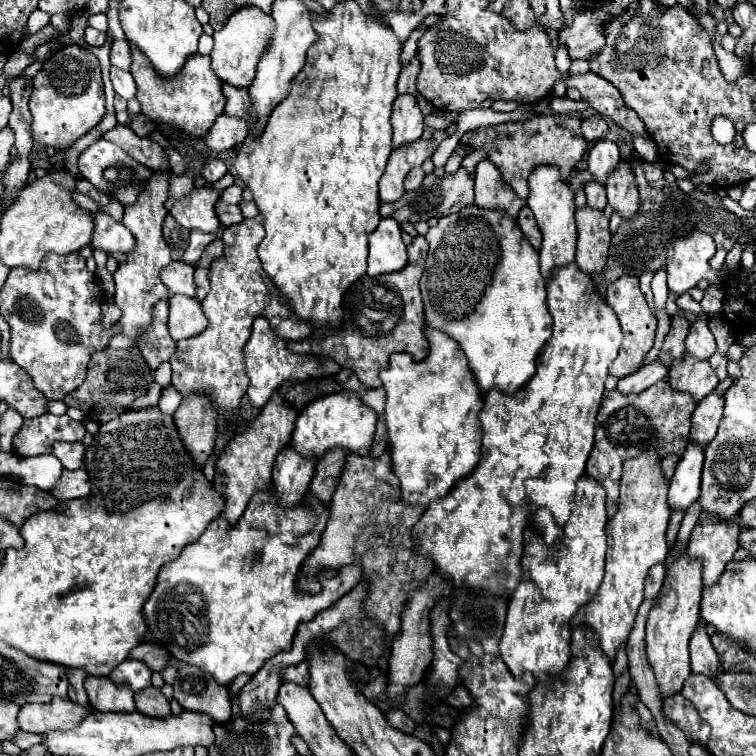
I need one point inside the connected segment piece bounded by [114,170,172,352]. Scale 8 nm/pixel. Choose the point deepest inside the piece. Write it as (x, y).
(138, 284)

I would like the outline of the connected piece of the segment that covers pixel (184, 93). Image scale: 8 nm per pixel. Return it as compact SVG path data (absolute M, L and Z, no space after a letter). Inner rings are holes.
M132 46L132 54L130 72L138 84L136 100L142 104L142 114L154 122L172 126L190 138L202 138L226 106L226 98L222 96L222 82L210 68L210 56L194 54L192 58L188 58L178 78L164 82L158 78L150 62L144 58L144 54L140 54L136 46Z

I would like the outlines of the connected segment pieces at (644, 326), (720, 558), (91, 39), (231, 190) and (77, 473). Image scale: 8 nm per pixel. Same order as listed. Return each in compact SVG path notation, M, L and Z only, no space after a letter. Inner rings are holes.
M622 276L622 278L618 278L616 282L612 282L612 284L608 286L608 292L606 292L606 302L608 302L608 306L616 312L618 320L620 320L620 326L622 326L622 334L624 334L624 342L622 342L620 354L618 354L618 358L612 362L610 374L612 374L612 376L618 376L618 378L624 378L624 376L636 372L636 370L642 366L644 356L646 356L648 350L654 346L656 316L650 312L646 300L644 300L644 294L642 294L640 288L638 288L638 278L636 278L636 276Z
M702 516L694 526L686 554L690 556L690 560L702 562L704 588L716 584L722 576L724 566L738 550L738 534L738 522L720 522L706 516Z
M92 26L86 28L84 38L86 38L88 46L104 46L104 42L106 42L106 34L100 32L100 30L96 30L96 28L92 28Z
M232 184L232 186L228 186L228 188L222 192L220 198L222 198L224 202L228 202L228 204L240 204L240 200L242 200L242 188L236 186L236 184Z
M84 468L80 470L64 470L58 486L52 490L52 494L64 502L74 498L86 498L90 494L90 480Z

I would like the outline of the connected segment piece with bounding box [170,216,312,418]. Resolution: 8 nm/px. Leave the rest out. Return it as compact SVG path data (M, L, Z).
M262 216L242 220L240 224L222 230L224 256L214 260L210 266L210 292L202 300L202 312L208 318L208 328L188 340L180 340L170 360L172 364L172 386L182 394L204 394L212 400L212 406L226 418L234 414L246 394L248 378L244 374L242 350L250 338L252 322L258 316L270 320L270 328L282 340L304 340L310 336L312 326L292 314L288 306L278 298L276 286L262 270L256 246L264 240Z

